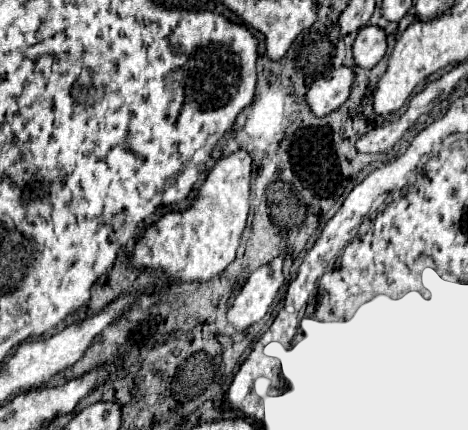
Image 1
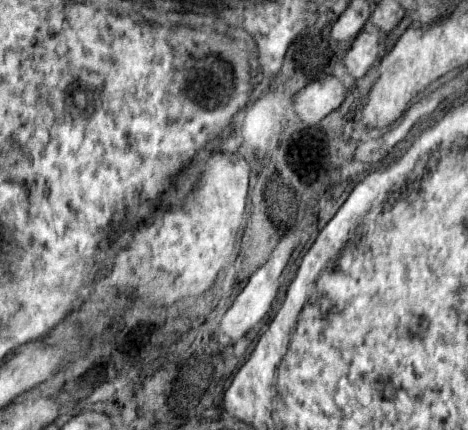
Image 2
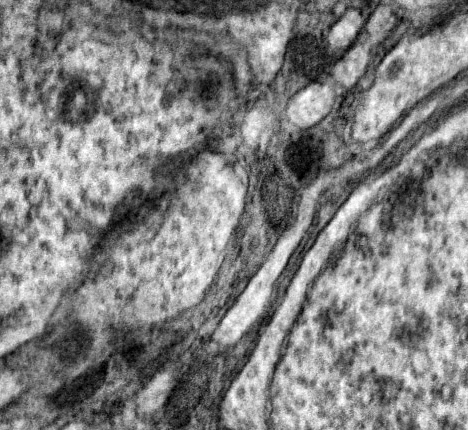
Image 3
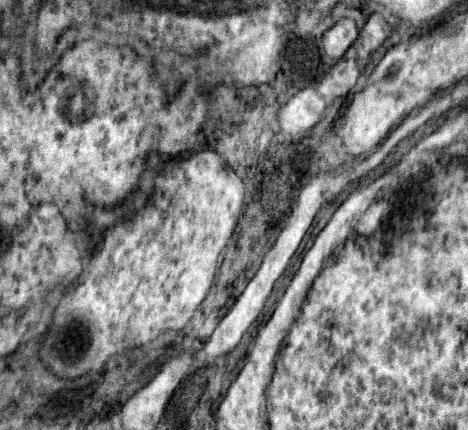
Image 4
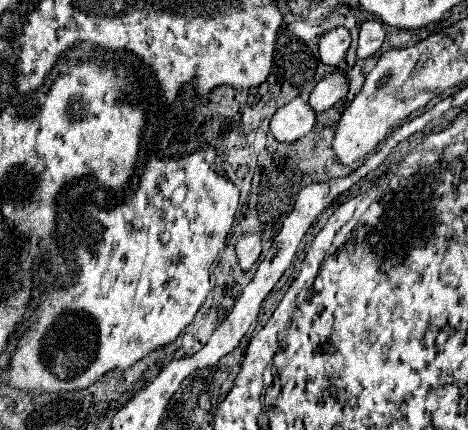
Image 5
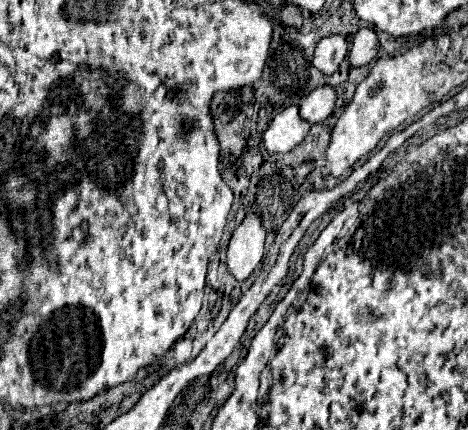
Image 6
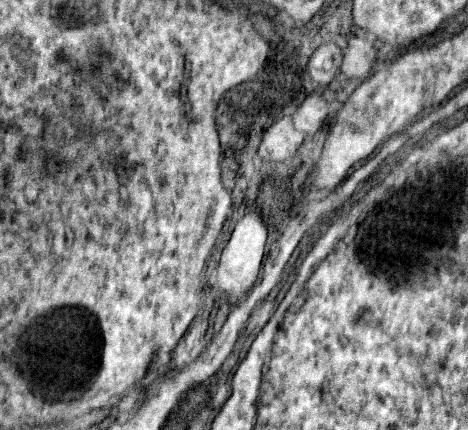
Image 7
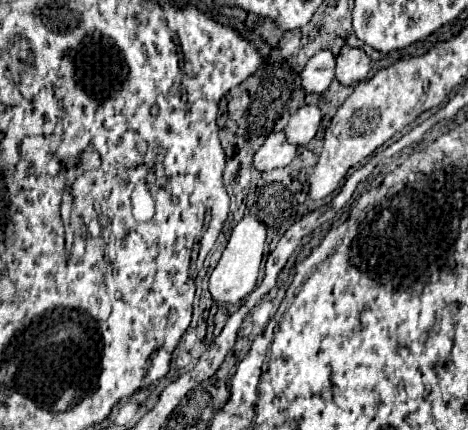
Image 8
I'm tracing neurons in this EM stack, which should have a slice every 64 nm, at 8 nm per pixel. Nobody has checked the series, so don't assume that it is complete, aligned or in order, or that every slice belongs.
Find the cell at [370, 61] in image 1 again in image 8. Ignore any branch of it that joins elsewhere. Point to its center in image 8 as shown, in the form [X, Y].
[303, 126]

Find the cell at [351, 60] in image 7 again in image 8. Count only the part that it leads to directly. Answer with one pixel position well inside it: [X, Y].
[353, 65]

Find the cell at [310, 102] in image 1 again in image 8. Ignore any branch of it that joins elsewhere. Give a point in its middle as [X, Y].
[276, 154]

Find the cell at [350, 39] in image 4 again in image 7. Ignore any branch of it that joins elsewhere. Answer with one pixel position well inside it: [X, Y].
[324, 66]

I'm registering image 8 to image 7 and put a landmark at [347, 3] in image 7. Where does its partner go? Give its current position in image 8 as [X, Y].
[347, 3]

